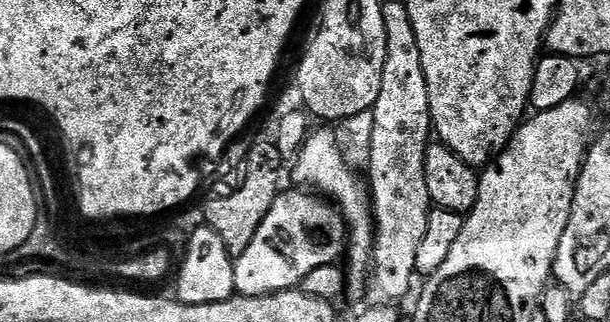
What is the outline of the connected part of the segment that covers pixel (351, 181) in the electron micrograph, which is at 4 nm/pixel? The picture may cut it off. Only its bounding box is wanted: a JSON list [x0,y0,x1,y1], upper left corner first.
[295,129,374,295]

